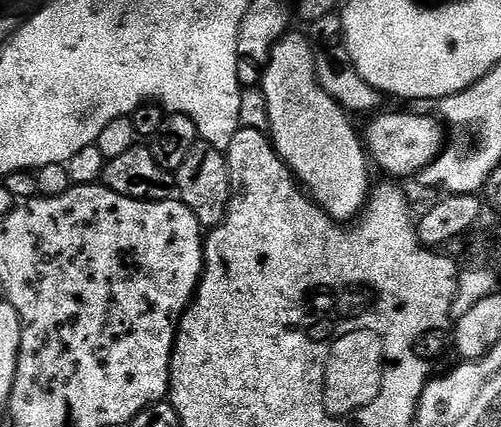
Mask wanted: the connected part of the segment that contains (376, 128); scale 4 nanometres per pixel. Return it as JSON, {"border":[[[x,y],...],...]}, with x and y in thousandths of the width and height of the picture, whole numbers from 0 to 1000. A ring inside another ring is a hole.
{"border":[[[756,262],[739,279],[741,286],[721,304],[721,330],[737,363],[739,377],[749,379],[766,398],[770,415],[780,422],[796,417],[826,419],[856,386],[874,361],[884,358],[884,304],[888,295],[870,274],[852,267],[764,267]]]}

